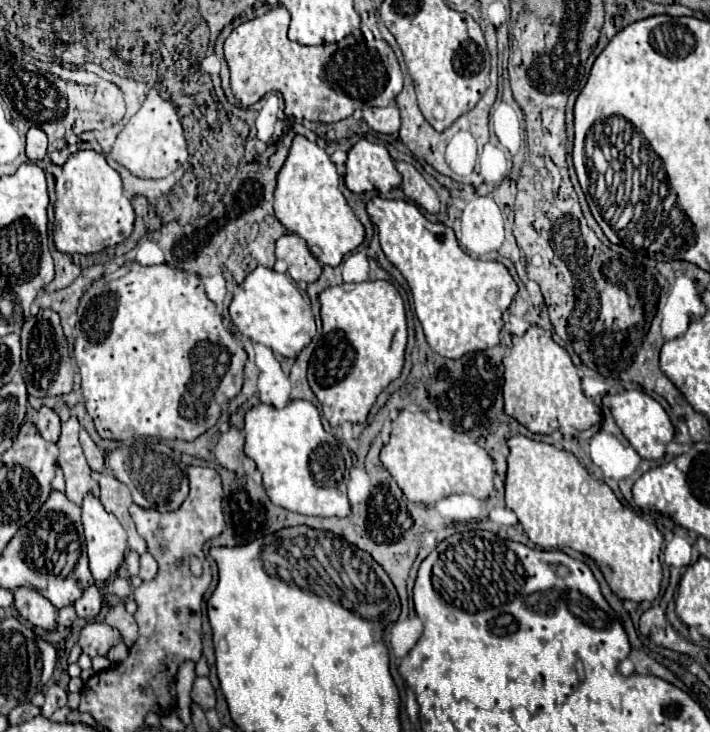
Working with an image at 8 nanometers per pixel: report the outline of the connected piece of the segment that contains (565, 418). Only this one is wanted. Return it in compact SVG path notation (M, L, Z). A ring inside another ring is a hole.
M530 326L524 336L512 336L512 348L502 364L504 412L532 434L560 432L564 436L578 436L600 422L600 408L584 396L580 376L568 352L544 328Z

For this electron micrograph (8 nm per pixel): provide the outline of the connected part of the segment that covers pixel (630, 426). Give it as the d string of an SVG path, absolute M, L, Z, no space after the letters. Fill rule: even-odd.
M624 390L622 394L614 394L606 398L608 408L612 410L612 416L616 424L620 426L622 434L628 438L628 442L640 452L642 458L646 460L658 460L666 452L666 444L674 438L674 428L672 422L666 414L666 410L646 392L642 390Z

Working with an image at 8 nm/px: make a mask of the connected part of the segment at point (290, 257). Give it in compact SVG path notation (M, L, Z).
M284 234L276 242L276 258L288 264L288 274L296 282L314 282L322 274L320 262L310 254L306 242L296 234Z

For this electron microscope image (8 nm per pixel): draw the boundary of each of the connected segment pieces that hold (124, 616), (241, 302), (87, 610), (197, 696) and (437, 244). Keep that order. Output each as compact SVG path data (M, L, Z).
M118 604L114 608L110 608L110 612L106 614L106 624L110 624L112 628L116 628L122 636L122 642L126 646L132 646L138 638L138 624L134 620L132 614L126 612L124 604Z
M258 266L254 272L250 272L236 288L234 300L230 304L230 316L234 326L244 336L248 336L252 342L268 346L272 352L284 358L298 356L316 334L316 322L310 304L302 298L290 276L278 274L264 266Z
M96 586L88 588L88 592L84 592L84 596L74 604L74 608L76 608L78 618L82 618L82 620L96 618L102 608L102 596L100 596L98 588Z
M198 676L192 686L192 700L202 708L202 710L212 710L216 704L214 688L206 676Z
M374 196L366 204L366 212L372 218L374 226L378 228L382 252L402 272L402 276L406 278L406 282L412 290L414 310L424 328L426 342L430 344L430 348L444 358L460 358L468 352L494 348L500 340L498 334L504 324L502 314L506 312L514 294L518 292L518 286L516 286L514 278L510 276L508 268L500 262L484 262L484 260L468 256L458 246L452 228L448 228L440 222L426 220L424 214L412 202L386 200L386 198Z

